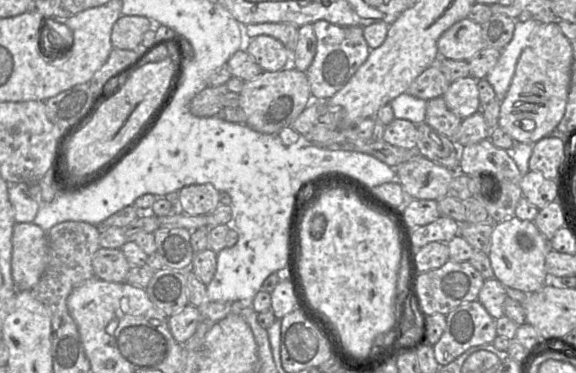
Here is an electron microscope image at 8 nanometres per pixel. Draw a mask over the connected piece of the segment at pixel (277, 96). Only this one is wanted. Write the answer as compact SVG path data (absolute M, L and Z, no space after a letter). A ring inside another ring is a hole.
M288 66L276 72L262 72L257 78L245 81L239 93L239 108L246 116L246 125L269 135L291 126L295 119L313 100L306 72Z

